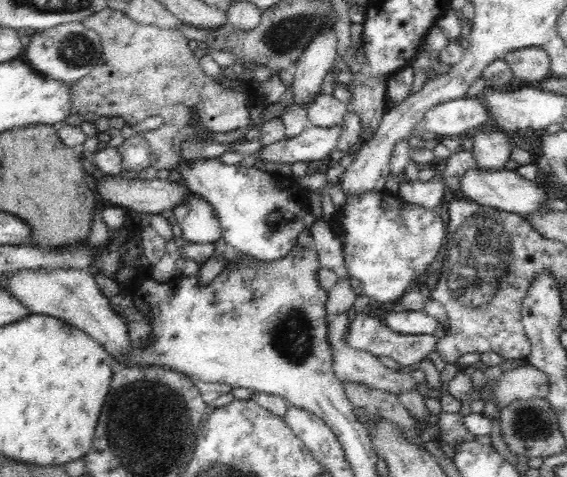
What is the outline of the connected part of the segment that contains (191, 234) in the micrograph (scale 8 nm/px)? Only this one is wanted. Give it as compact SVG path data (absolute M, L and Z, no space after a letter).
M193 194L182 204L174 206L173 213L188 242L214 243L222 236L213 206L199 195Z

